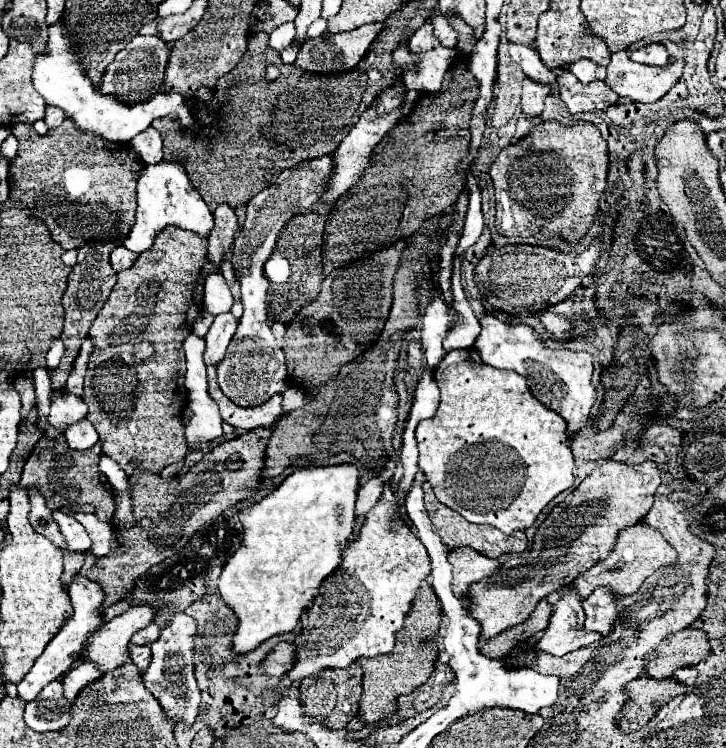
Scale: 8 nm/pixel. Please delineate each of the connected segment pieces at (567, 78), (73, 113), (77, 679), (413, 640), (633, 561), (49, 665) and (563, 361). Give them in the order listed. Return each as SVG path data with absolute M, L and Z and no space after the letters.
M568 69L560 73L558 85L560 85L560 99L566 103L570 113L602 111L618 101L618 95L610 87L606 87L604 81L582 85Z
M56 21L50 27L50 37L48 37L48 53L46 55L38 55L36 57L36 65L34 65L34 73L32 73L32 81L36 91L46 99L48 105L56 105L60 109L66 111L66 115L84 131L90 131L94 135L100 135L112 143L128 143L132 141L136 135L140 135L142 131L146 131L154 119L166 117L170 113L176 113L180 123L184 127L192 125L192 115L184 103L184 97L178 93L156 93L154 97L150 97L148 101L142 103L124 103L118 101L112 95L106 95L104 91L100 91L98 85L94 85L88 77L86 77L86 69L80 63L80 55L78 55L78 45L74 39L70 39L70 33L66 31L62 21Z
M76 663L68 675L64 675L62 683L64 683L64 695L68 701L74 701L76 695L90 683L94 683L96 679L100 679L104 673L96 667L96 663Z
M424 583L424 587L420 587L420 595L416 595L416 603L412 603L408 619L404 619L404 627L396 633L396 647L388 655L382 657L378 655L376 659L360 659L364 679L358 717L362 719L364 725L376 723L386 715L392 715L396 711L398 695L412 693L428 679L434 667L434 659L438 655L438 625L440 625L440 601L430 583Z
M636 523L624 531L620 531L616 545L612 547L612 553L598 561L592 569L580 573L570 587L576 589L576 593L580 595L580 599L588 597L594 589L598 587L608 587L614 595L622 597L622 595L630 595L634 591L638 591L638 587L642 585L642 581L652 575L656 569L670 565L676 561L676 551L666 543L666 539L652 527L648 527L646 523Z
M80 573L72 577L72 583L68 587L68 593L70 593L70 599L72 599L72 605L74 605L74 617L60 629L60 633L46 645L44 653L36 659L34 667L24 675L24 679L18 683L18 695L24 699L24 701L34 701L36 695L44 689L44 685L48 685L50 681L54 679L60 679L82 655L90 635L104 623L104 615L102 615L102 601L104 601L104 591L102 587L88 579L88 577L82 577Z
M496 315L482 317L480 325L482 331L476 337L474 349L480 353L482 361L488 361L492 367L514 369L528 379L534 379L528 381L532 395L566 419L568 435L586 427L590 407L596 401L596 391L592 387L592 357L588 353L548 349L544 341L536 337L532 327L500 321Z

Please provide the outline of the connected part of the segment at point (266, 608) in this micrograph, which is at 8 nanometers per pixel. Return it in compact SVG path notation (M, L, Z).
M336 465L336 467L308 467L292 473L272 495L256 505L238 513L242 517L242 547L230 557L220 579L218 593L222 601L238 617L238 627L232 637L232 651L244 655L254 651L260 643L276 635L286 635L294 631L300 615L310 607L312 599L318 595L320 583L332 573L342 559L342 551L352 541L354 531L354 503L358 493L358 469L356 465Z

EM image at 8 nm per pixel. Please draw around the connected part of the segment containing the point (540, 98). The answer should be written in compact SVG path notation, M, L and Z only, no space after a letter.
M524 79L522 83L522 113L532 119L540 117L544 111L544 99L548 95L548 87L540 85L532 79Z

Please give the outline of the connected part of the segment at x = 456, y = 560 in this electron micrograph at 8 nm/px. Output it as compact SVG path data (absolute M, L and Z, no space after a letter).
M458 547L448 553L448 561L452 563L452 591L466 601L466 591L470 583L490 577L498 571L500 563L496 559L478 555L474 549Z

